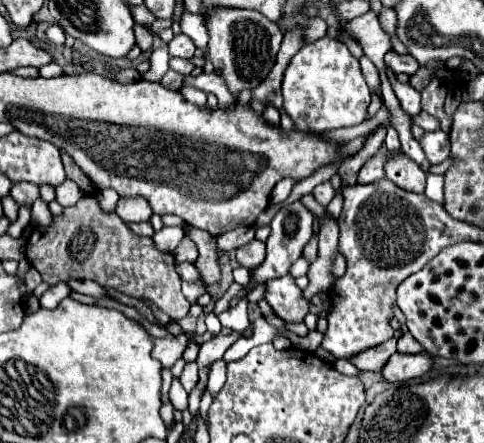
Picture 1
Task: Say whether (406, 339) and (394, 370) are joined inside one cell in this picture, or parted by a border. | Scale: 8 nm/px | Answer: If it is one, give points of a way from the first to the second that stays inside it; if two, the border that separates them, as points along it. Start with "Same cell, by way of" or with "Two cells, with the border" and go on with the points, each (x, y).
Two cells, with the border (397, 352), (404, 354), (415, 354), (420, 353), (424, 350)

